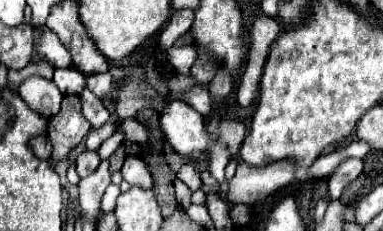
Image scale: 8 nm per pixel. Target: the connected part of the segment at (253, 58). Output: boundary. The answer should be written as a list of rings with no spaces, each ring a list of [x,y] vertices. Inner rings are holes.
[[[259,16],[249,30],[249,56],[247,56],[245,72],[241,78],[241,88],[237,90],[239,94],[237,100],[243,108],[247,108],[257,98],[269,46],[273,44],[273,40],[279,38],[279,34],[281,34],[279,22],[269,16]]]

